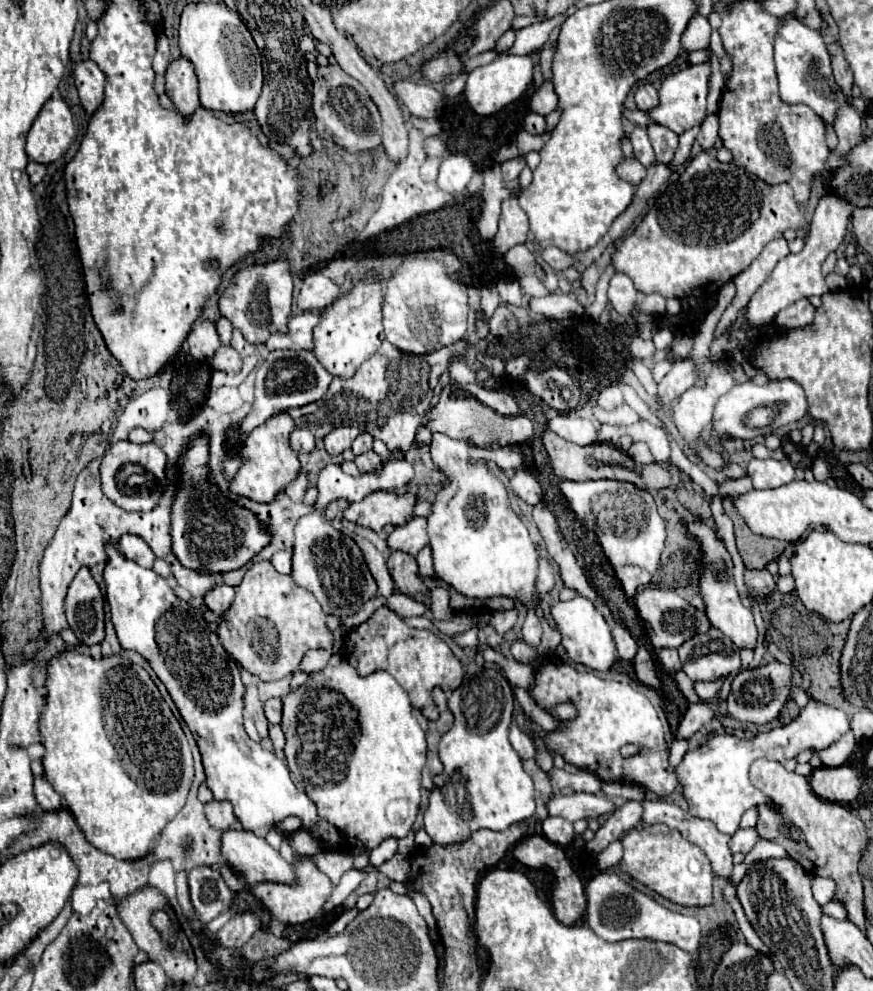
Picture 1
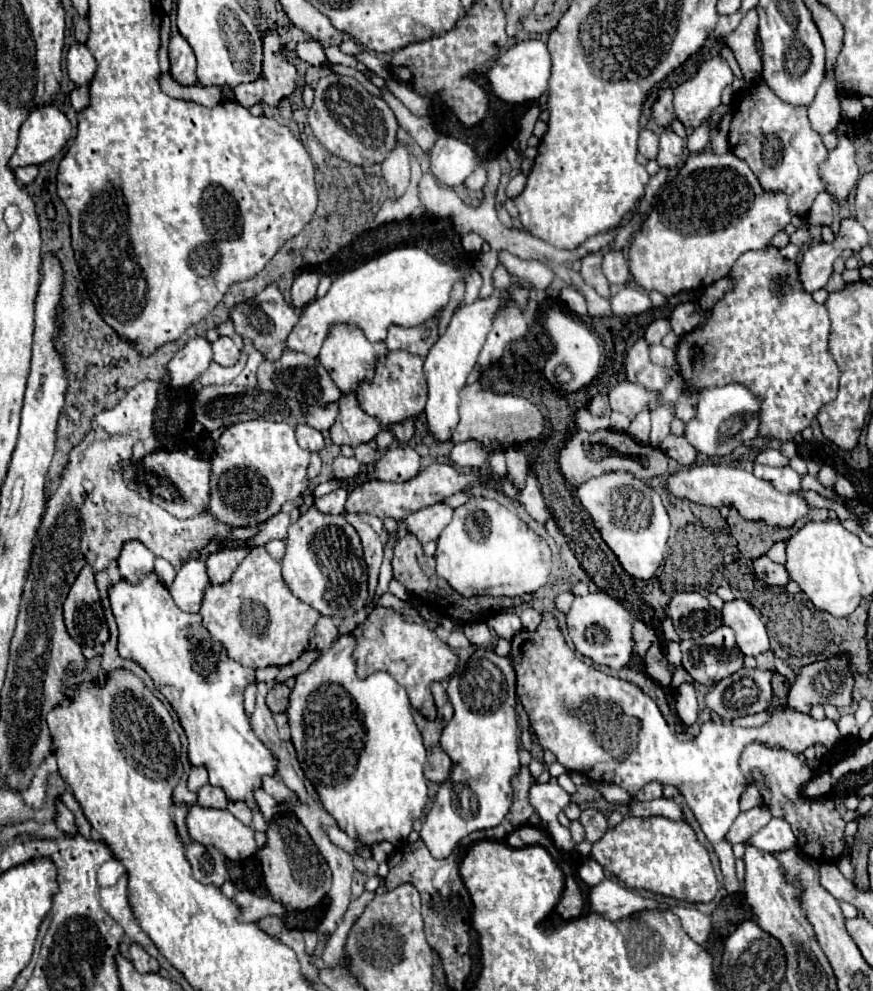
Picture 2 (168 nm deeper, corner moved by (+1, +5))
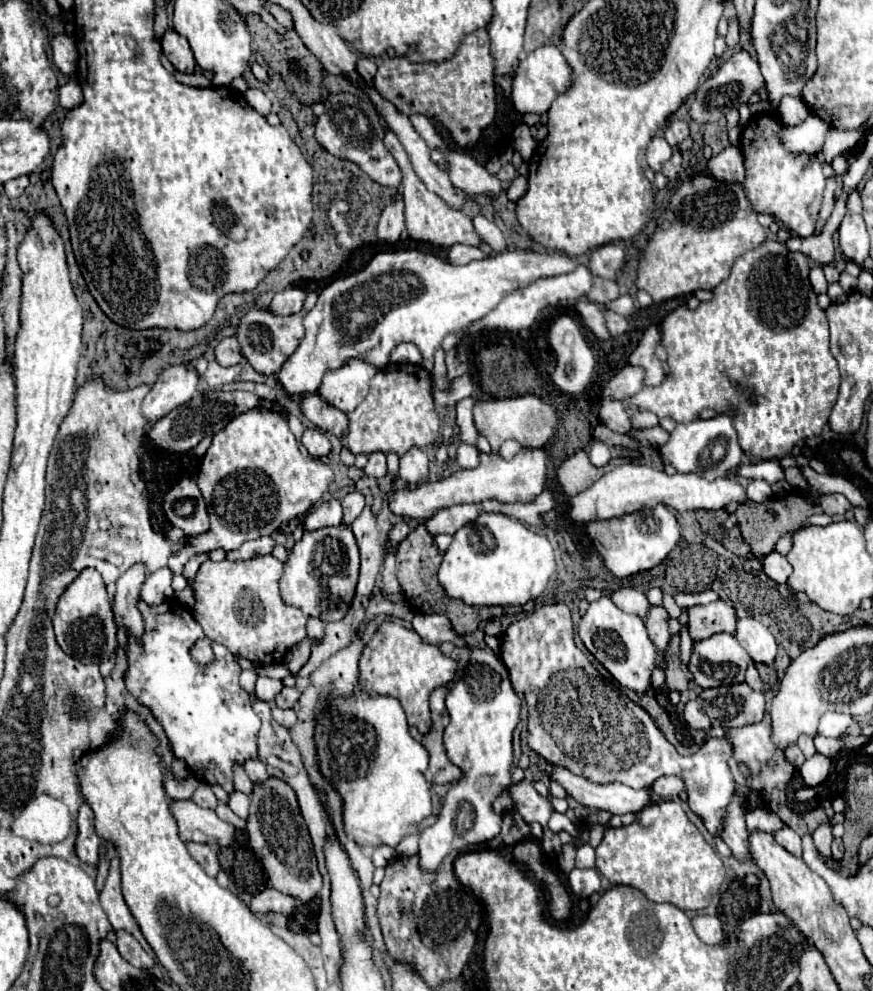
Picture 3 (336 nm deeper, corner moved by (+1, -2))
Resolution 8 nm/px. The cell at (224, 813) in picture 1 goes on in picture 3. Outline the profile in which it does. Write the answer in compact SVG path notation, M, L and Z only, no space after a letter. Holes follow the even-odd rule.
M201 783L197 787L197 791L193 793L193 801L197 805L201 805L201 807L207 807L207 809L215 809L217 803L219 803L217 797L215 797L215 793L211 791L211 785L209 783Z

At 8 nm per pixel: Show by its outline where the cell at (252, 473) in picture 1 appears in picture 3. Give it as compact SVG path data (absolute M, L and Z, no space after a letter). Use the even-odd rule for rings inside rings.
M251 409L235 417L213 437L197 475L211 527L197 537L187 535L183 549L169 557L169 569L181 575L193 555L213 549L233 551L249 539L273 535L281 523L305 515L321 499L331 481L331 467L301 453L295 435L281 415Z

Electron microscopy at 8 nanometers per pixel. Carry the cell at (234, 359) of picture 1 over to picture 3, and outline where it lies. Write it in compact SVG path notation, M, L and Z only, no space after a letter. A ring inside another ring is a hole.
M227 337L223 339L217 347L215 347L215 359L219 365L223 367L231 367L231 365L239 365L243 355L241 355L241 347L237 337Z

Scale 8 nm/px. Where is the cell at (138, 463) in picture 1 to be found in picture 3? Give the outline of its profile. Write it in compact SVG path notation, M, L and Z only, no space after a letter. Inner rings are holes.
M185 477L167 491L163 499L163 513L173 527L183 529L187 535L197 535L209 529L207 507L195 479Z

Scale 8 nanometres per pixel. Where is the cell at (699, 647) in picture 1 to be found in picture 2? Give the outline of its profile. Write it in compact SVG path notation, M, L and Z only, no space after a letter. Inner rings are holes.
M719 626L703 638L681 640L681 652L683 668L705 686L713 686L743 668L743 654L729 626Z

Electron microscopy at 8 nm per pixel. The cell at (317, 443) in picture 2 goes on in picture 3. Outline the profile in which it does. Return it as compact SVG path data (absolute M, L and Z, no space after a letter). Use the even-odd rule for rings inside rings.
M305 429L301 443L307 449L307 453L313 457L323 457L323 455L329 455L331 451L331 443L327 435L321 433L319 429Z

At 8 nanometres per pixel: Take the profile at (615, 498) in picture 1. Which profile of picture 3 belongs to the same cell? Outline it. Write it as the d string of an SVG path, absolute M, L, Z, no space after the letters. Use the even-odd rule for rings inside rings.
M665 505L655 507L655 517L649 509L641 509L613 519L589 521L587 533L593 539L595 549L603 557L607 569L613 571L617 577L629 577L657 567L675 549L681 537L677 519Z

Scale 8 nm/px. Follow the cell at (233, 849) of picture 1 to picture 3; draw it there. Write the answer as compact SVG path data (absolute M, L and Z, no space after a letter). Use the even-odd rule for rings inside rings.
M171 801L171 813L179 825L181 841L205 843L217 847L231 847L235 841L235 827L215 815L211 809L203 809L189 801Z

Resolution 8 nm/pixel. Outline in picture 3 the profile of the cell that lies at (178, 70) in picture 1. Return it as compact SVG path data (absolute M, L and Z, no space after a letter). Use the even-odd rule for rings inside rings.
M167 31L161 39L161 47L163 47L163 53L167 55L167 59L173 63L173 67L179 73L193 73L195 71L193 51L191 51L185 37L181 37L175 31Z

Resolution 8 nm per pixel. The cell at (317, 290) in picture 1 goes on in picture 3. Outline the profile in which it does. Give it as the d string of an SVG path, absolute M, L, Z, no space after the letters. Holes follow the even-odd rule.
M289 287L289 289L285 289L273 297L273 303L269 309L277 315L293 315L293 313L299 313L303 309L305 297L307 297L305 289Z

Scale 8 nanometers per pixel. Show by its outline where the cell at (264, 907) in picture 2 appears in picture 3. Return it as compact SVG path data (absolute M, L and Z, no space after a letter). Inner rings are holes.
M265 889L257 897L251 899L249 909L253 913L269 913L269 911L273 911L273 913L289 915L295 909L295 905L297 905L297 901L293 897L283 895L283 893L275 891L275 889Z

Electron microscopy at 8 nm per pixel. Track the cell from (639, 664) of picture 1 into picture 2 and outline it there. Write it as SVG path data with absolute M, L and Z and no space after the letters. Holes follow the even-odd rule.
M655 642L649 652L645 654L645 668L647 668L647 674L659 682L661 686L669 686L671 684L671 668L669 668L669 662L665 660L665 654L661 650L661 644Z

